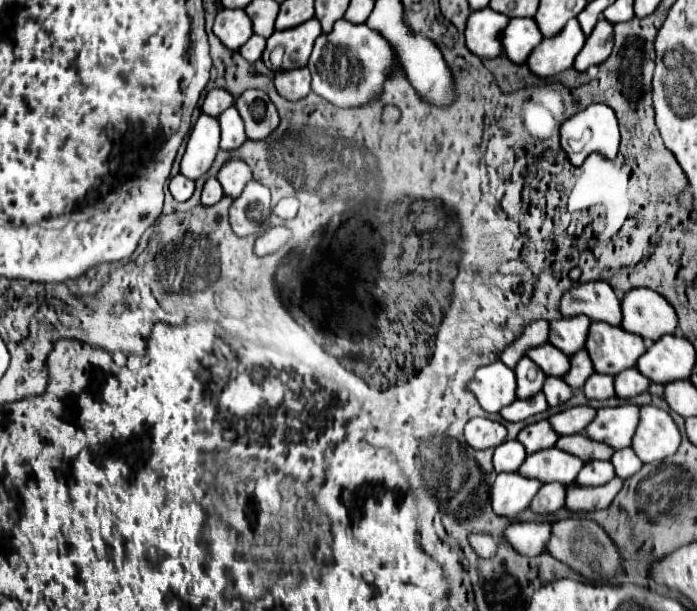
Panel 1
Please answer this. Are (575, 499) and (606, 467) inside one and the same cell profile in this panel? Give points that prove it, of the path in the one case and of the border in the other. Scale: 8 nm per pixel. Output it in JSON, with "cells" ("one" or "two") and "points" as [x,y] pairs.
{"cells":"two","points":[[575,482],[578,485],[581,485],[582,487],[599,487],[600,485],[606,485],[606,483],[609,483],[615,476]]}

